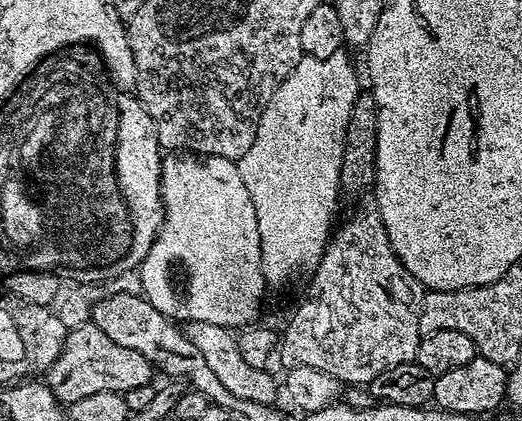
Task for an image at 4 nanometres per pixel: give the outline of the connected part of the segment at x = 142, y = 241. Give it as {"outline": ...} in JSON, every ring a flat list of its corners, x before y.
{"outline":[[121,95,116,105,121,119,120,179,128,193,128,210,132,214,132,244,128,247,128,256,139,262,146,258,150,246,156,243,164,222,164,200,160,183,162,149,158,142,156,124,135,95]]}

